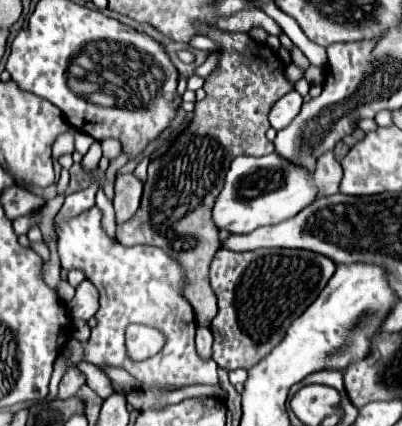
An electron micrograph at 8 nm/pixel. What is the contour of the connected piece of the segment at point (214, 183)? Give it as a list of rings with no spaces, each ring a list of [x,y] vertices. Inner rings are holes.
[[[196,24],[196,28],[220,44],[220,64],[206,78],[206,98],[196,102],[190,126],[162,158],[150,162],[142,204],[128,224],[118,226],[116,240],[124,246],[158,246],[174,258],[186,274],[182,294],[192,304],[196,324],[208,328],[218,312],[216,294],[208,284],[208,266],[220,248],[218,228],[210,218],[212,204],[236,156],[274,152],[274,144],[266,138],[266,130],[270,128],[268,112],[294,86],[286,80],[278,56],[268,46],[256,44],[248,34],[220,32],[204,24]]]

